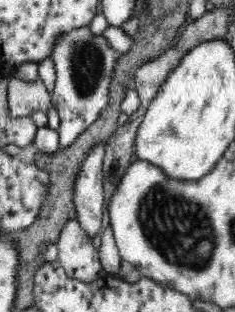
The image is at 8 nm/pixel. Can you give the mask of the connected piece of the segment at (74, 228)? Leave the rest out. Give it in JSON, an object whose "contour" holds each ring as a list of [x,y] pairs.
{"contour":[[[76,218],[66,221],[57,243],[58,260],[73,279],[91,283],[99,280],[101,263],[92,238]]]}

